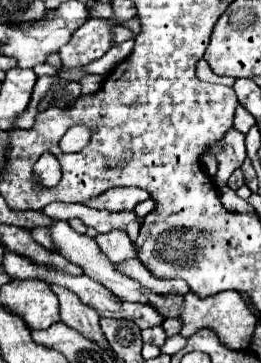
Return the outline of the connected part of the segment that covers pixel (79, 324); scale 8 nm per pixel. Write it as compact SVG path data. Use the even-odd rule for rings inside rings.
M53 284L51 290L59 296L61 310L63 310L63 322L67 326L75 328L77 332L83 332L83 336L87 336L89 340L105 340L99 328L99 314L93 308L83 304L71 290L63 286Z

